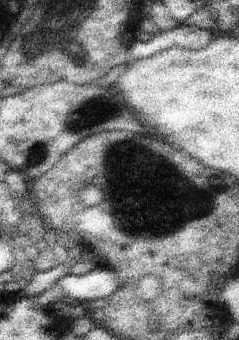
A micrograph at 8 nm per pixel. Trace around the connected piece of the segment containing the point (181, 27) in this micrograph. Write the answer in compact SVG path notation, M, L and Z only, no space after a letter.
M178 24L174 29L156 33L147 42L137 39L130 48L127 63L132 64L136 59L152 57L174 46L201 50L215 38L216 34L217 32L211 32L195 25Z

